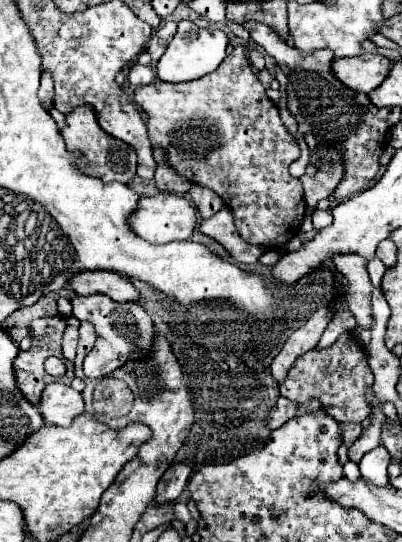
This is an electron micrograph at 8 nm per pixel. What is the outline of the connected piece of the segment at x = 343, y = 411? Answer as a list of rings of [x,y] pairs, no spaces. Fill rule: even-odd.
[[[343,334],[331,348],[301,354],[293,362],[287,378],[279,384],[281,396],[297,404],[305,404],[311,398],[317,398],[323,404],[323,408],[327,408],[327,414],[337,418],[337,422],[361,424],[371,414],[365,392],[373,386],[373,372],[369,368],[365,350],[357,344],[359,342],[351,334]]]

